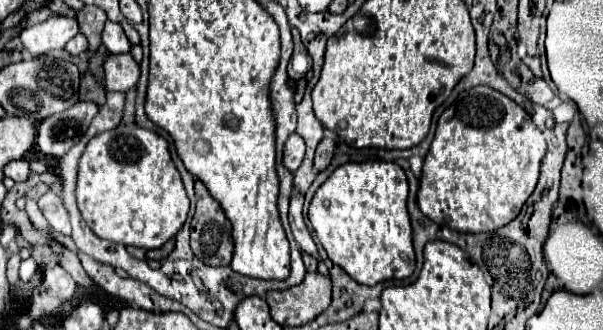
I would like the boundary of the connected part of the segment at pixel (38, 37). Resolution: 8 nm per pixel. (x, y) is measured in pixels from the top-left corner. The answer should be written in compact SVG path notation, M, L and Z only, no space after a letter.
M68 16L48 18L46 22L40 22L36 26L24 28L20 32L22 46L30 56L42 56L52 50L62 50L72 36L78 32L78 22Z

